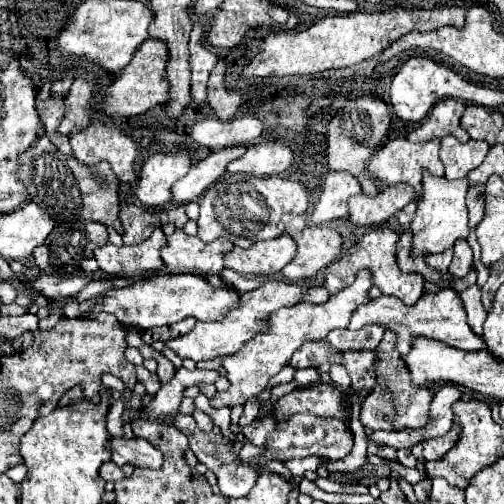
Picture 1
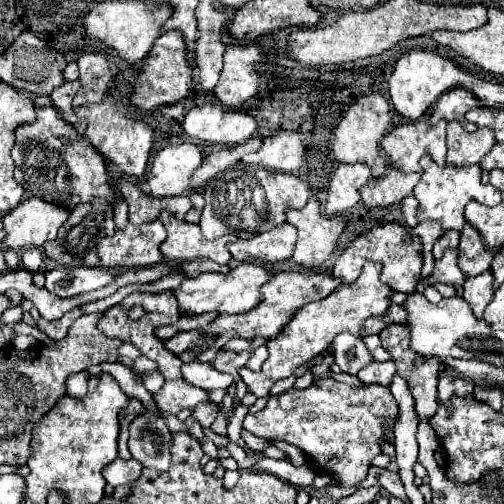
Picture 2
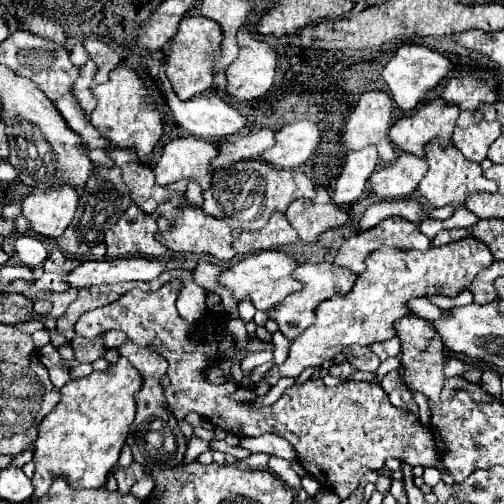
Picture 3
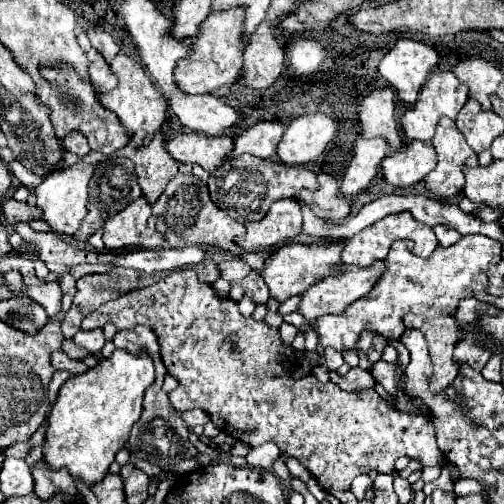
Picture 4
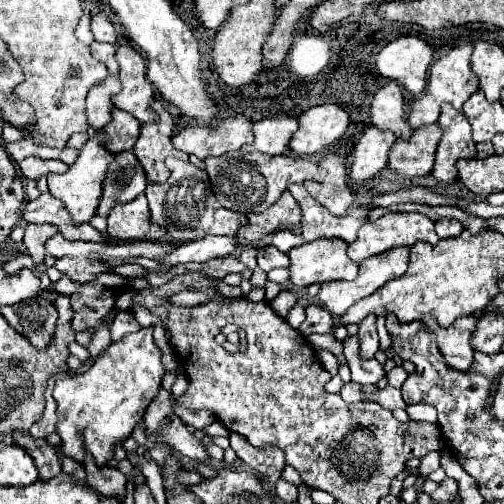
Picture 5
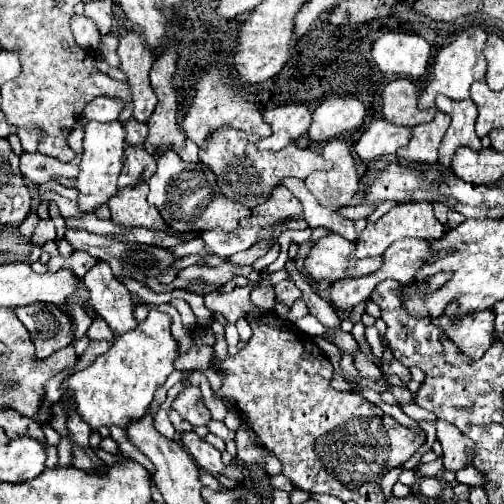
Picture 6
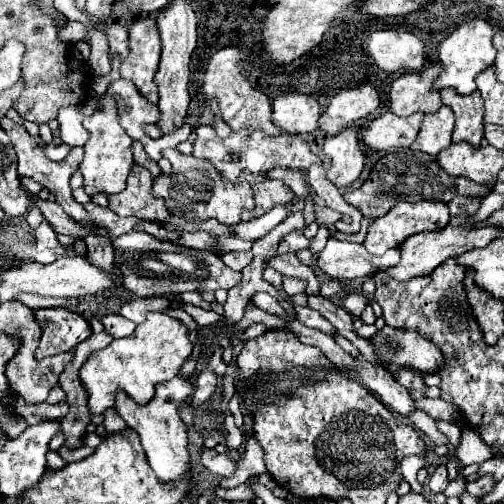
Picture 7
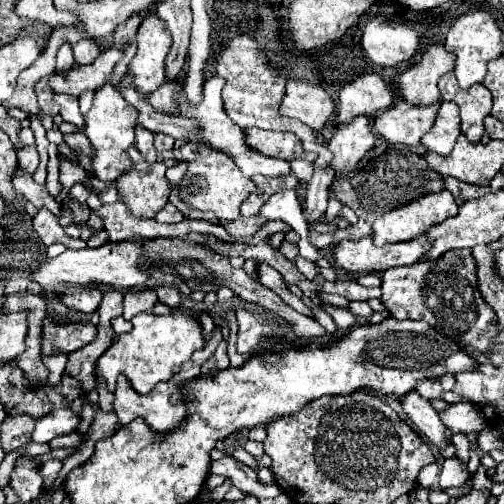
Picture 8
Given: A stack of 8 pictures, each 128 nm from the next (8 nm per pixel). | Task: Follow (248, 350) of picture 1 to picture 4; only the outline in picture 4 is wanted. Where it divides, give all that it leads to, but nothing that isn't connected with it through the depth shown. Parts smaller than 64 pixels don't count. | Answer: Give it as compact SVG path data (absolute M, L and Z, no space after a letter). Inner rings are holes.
M462 236L456 244L448 248L438 246L428 258L420 258L412 252L410 240L396 240L384 258L384 272L374 288L360 300L352 302L342 314L328 314L316 320L314 330L320 348L334 348L340 354L354 350L364 330L382 334L386 340L398 340L406 330L402 324L406 312L426 318L452 314L462 298L470 298L484 290L488 264L500 260L500 252L502 246L496 240L488 240L486 236Z

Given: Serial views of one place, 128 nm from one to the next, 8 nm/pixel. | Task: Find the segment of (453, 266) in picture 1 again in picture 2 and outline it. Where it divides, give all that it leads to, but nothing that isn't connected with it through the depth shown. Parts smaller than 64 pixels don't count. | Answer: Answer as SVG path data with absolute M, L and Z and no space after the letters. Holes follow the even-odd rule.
M466 224L460 234L460 246L458 246L458 268L464 272L464 276L472 278L488 270L488 264L492 262L492 254L484 252L484 246L480 244L480 238L476 236L476 230Z

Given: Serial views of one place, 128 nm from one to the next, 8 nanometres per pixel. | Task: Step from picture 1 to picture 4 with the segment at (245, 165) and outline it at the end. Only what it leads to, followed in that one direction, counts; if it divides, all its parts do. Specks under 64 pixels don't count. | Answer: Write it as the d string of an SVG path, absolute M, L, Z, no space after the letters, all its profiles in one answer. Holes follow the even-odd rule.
M308 114L292 120L278 144L282 164L306 164L316 160L336 134L336 122L324 114Z

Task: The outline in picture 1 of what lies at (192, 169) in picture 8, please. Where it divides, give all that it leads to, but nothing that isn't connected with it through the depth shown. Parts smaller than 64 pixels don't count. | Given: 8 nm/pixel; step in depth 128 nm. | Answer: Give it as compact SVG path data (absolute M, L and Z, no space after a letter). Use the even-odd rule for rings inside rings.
M164 224L168 246L162 248L162 260L170 274L196 274L210 276L220 274L224 268L224 256L234 248L228 238L216 238L216 242L202 242L198 236L188 236L172 224Z

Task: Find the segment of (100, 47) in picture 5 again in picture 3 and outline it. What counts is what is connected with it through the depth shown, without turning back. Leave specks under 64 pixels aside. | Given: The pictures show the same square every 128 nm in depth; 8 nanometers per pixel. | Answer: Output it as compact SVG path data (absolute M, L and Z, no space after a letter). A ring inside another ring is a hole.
M88 60L80 68L80 76L74 82L74 86L72 86L72 94L74 94L76 102L78 102L78 106L86 112L86 116L92 114L92 90L90 90L90 84L92 84L94 72L96 72L96 66L94 66L92 60Z

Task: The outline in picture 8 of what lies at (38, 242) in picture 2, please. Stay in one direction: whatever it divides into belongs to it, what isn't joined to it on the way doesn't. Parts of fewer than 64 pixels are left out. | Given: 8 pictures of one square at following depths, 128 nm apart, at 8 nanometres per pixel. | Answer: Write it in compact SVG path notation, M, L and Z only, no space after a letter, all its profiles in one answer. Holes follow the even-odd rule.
M104 84L94 94L94 104L90 112L84 116L86 122L86 138L92 146L92 174L100 182L114 182L118 176L128 172L132 168L132 162L128 158L128 148L134 146L134 122L138 118L138 112L122 98L122 94L112 88L110 84Z

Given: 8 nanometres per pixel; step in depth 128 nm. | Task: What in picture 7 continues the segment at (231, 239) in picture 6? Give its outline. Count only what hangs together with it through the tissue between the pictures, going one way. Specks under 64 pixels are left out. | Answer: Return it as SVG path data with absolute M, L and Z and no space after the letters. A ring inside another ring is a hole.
M272 208L272 212L266 212L260 218L254 218L250 222L240 222L236 226L230 226L230 232L236 238L242 240L260 240L264 238L276 224L280 224L288 216L288 208Z

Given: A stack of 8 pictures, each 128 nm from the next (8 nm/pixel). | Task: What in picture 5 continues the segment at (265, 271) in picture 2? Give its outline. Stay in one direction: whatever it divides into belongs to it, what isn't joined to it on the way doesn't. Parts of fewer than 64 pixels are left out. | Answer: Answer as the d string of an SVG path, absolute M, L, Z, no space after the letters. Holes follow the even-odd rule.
M314 240L292 248L288 252L288 280L298 288L332 280L354 280L358 264L348 260L346 248L344 240Z

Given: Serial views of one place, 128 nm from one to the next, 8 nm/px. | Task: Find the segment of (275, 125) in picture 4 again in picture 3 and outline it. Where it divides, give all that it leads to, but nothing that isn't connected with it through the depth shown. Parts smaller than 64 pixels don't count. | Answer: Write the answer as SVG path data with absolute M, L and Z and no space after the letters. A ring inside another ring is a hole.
M262 128L262 130L250 132L248 136L240 136L234 142L222 144L218 148L218 156L210 162L210 166L214 170L220 170L220 168L226 168L226 164L256 158L260 156L260 152L272 148L272 136L274 136L274 130Z

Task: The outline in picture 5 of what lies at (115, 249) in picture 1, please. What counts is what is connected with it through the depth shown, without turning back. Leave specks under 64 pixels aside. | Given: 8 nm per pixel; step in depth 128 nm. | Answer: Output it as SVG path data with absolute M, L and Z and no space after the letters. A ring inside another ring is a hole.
M140 194L136 200L128 204L116 204L108 214L108 228L110 238L132 242L132 240L150 240L158 242L164 240L164 228L152 224L146 196Z

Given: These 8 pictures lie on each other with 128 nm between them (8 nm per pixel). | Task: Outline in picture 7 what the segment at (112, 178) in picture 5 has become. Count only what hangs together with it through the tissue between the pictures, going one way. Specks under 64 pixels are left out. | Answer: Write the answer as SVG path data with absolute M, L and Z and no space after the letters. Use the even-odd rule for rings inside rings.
M132 142L130 148L132 148L132 152L134 152L134 164L148 168L152 176L158 176L158 174L160 174L160 166L158 166L154 160L148 158L148 154L142 150L142 144L140 144L140 142Z

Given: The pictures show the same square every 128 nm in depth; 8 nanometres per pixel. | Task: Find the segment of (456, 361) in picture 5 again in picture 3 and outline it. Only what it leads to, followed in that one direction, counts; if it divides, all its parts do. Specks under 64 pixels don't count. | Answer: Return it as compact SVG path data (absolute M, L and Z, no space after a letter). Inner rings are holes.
M404 316L400 320L396 320L394 324L394 332L400 338L400 362L404 366L404 382L408 384L408 388L424 394L428 400L436 402L442 386L444 386L444 360L446 360L446 352L444 346L440 344L440 340L436 340L436 332L432 328L432 324L428 320L416 318L416 316Z

